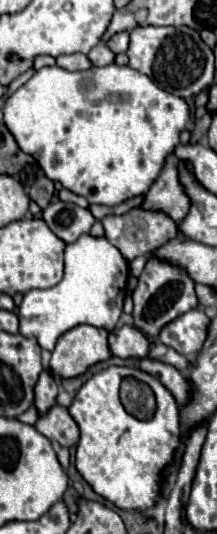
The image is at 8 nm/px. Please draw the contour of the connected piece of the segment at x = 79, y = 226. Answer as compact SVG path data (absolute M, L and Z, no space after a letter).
M55 200L43 210L43 220L67 244L75 242L83 232L89 232L95 218L87 208Z

